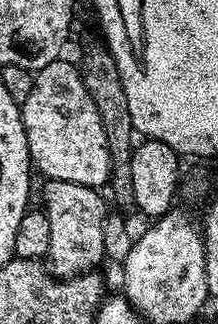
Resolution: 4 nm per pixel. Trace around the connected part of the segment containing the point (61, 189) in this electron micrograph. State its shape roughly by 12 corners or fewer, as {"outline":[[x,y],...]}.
{"outline":[[73,181],[42,184],[49,270],[72,279],[104,262],[109,208]]}

